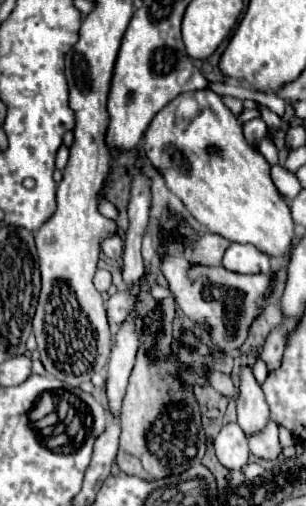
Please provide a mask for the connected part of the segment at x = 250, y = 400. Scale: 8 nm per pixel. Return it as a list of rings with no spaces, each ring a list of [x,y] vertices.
[[[245,365],[239,373],[239,397],[237,397],[239,425],[247,435],[261,431],[269,423],[269,409],[261,391],[261,385],[253,377],[253,367]]]

